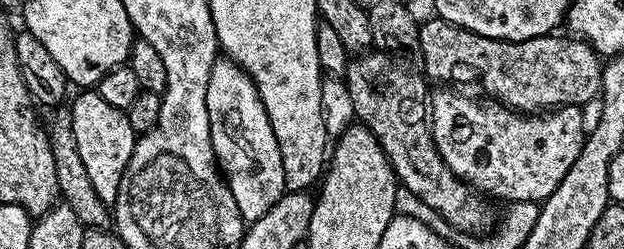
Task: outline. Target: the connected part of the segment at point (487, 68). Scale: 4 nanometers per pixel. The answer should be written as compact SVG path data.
M440 18L432 19L421 24L421 33L419 34L420 63L425 64L423 72L430 81L453 82L449 80L461 80L465 76L466 68L467 71L477 75L477 80L481 83L482 90L485 91L482 93L486 97L522 114L540 114L567 104L580 106L589 100L598 99L601 91L603 60L597 55L592 44L580 38L550 34L530 40L496 40L495 38L483 38L471 30L448 24L447 21Z

